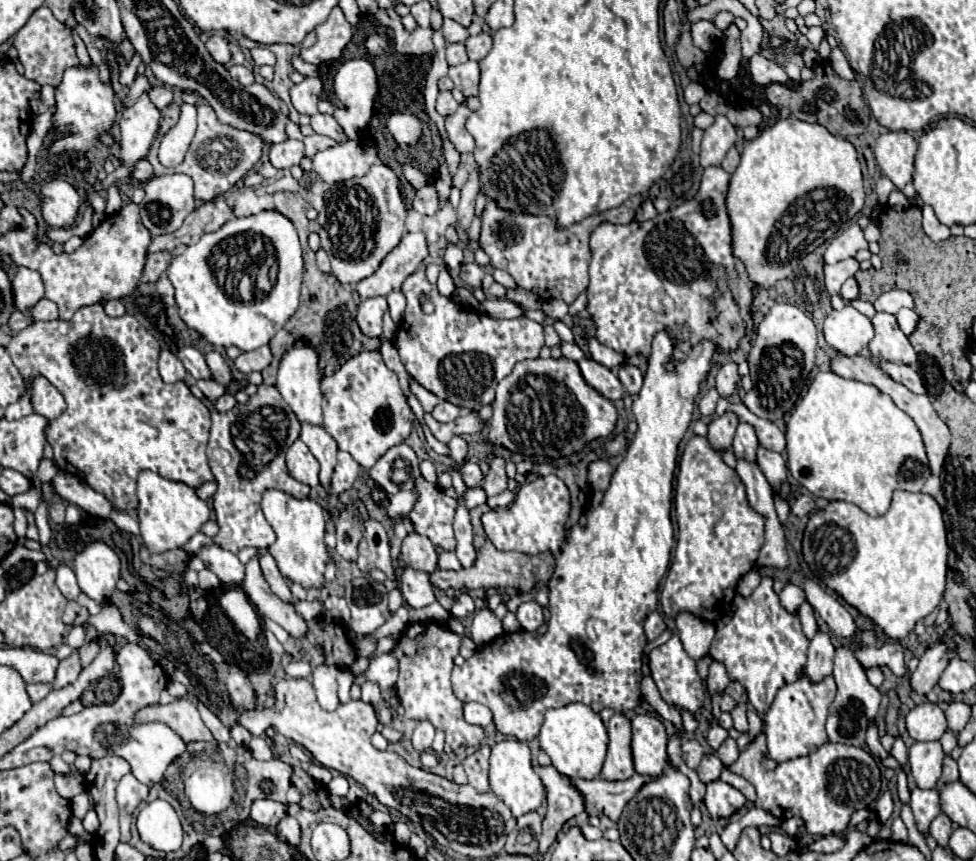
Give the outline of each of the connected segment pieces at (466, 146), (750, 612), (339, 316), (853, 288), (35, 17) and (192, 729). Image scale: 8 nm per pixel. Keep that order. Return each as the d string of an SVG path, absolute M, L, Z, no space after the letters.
M460 105L454 115L448 115L446 117L446 133L448 133L448 139L452 141L452 145L456 147L456 151L460 155L474 151L474 137L464 127L466 119L470 117L470 113L472 111L466 105Z
M762 577L762 583L750 597L736 595L734 603L736 613L728 625L716 629L710 653L714 661L726 667L730 681L740 683L746 689L748 701L758 711L758 715L764 715L764 711L768 711L774 701L776 691L782 685L794 683L802 677L808 639L802 633L800 619L796 615L790 615L778 603L778 595L772 589L770 577Z
M274 193L274 205L278 205L284 197L294 197L296 205L286 205L286 217L296 225L298 221L298 233L300 233L300 243L304 249L304 281L302 281L302 295L300 295L300 307L296 311L296 315L290 317L290 321L286 323L286 327L282 331L276 333L276 337L270 341L270 347L274 351L274 363L270 363L270 367L266 371L262 371L264 383L266 385L276 385L276 371L280 365L282 355L292 347L294 341L304 341L306 345L310 345L312 349L316 349L318 353L318 367L320 373L324 377L334 375L338 371L338 367L346 361L352 359L354 355L358 355L360 351L378 351L380 349L380 339L372 339L368 335L364 335L356 323L356 309L360 303L360 297L356 291L352 291L348 285L338 283L338 279L334 275L322 273L316 267L316 257L314 251L308 247L306 237L308 237L308 219L306 219L306 209L310 207L300 193Z
M854 277L846 279L846 283L844 283L844 285L842 285L842 289L840 289L840 295L842 295L842 299L844 299L846 303L858 297L858 283L856 283L856 279L854 279Z
M40 7L32 13L28 23L14 35L14 47L18 49L18 59L26 69L26 77L40 83L40 85L52 85L58 87L62 81L62 75L70 67L80 67L76 49L74 49L74 37L72 31L54 19L52 11L48 7Z
M174 699L168 705L146 705L136 711L138 723L164 723L178 733L184 743L190 741L212 741L212 733L200 719L196 703L192 699Z

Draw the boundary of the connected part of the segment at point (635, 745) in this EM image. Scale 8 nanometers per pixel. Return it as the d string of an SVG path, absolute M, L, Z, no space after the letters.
M638 713L630 719L634 769L640 775L654 777L666 767L666 731L658 717Z

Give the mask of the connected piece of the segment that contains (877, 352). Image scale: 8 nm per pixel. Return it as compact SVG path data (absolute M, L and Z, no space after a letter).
M876 313L872 317L874 339L868 343L868 349L878 361L894 361L914 365L918 361L916 351L912 349L908 337L900 331L896 317L888 313Z

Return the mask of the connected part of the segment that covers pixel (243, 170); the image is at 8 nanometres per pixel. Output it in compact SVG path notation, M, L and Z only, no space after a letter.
M170 103L166 109L162 109L162 123L160 123L158 135L156 135L156 139L150 147L150 153L148 153L148 161L152 163L156 177L168 175L168 173L190 175L192 181L194 181L196 199L212 201L218 195L226 193L232 185L236 185L258 163L258 159L262 155L262 145L264 145L262 139L258 139L258 135L250 135L248 131L226 127L224 123L218 123L218 117L214 115L214 109L210 105L198 105L198 129L196 129L196 135L190 143L190 149L188 149L184 161L178 167L172 167L172 169L158 167L158 157L156 157L158 143L162 139L162 135L178 123L178 117L180 117L180 105Z

